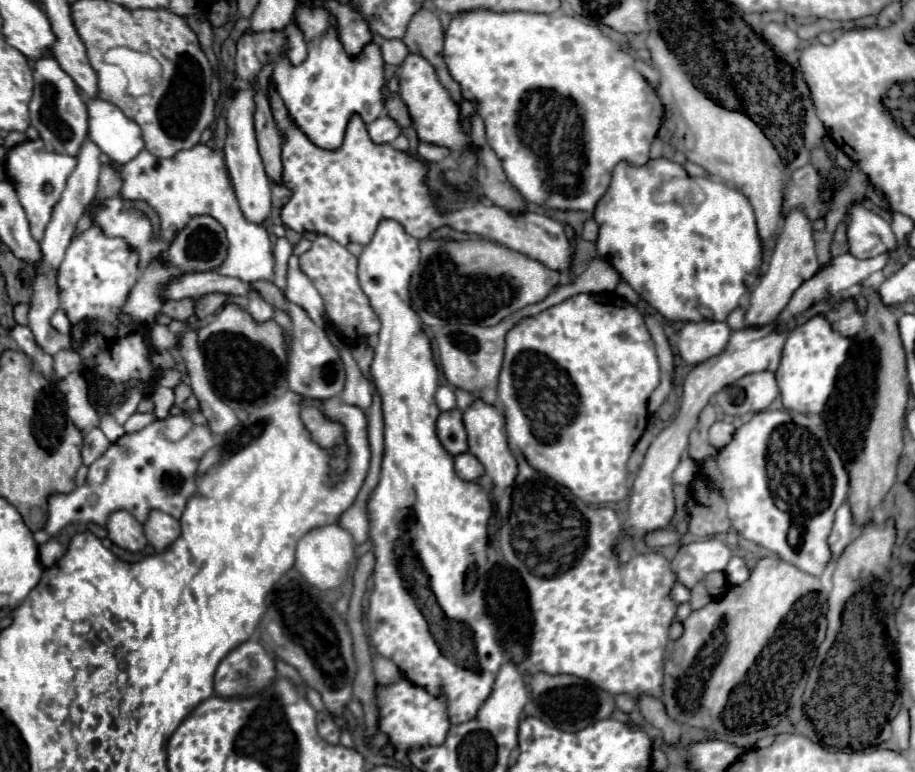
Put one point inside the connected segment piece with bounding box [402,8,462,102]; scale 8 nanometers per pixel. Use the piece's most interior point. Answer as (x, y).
(425, 36)

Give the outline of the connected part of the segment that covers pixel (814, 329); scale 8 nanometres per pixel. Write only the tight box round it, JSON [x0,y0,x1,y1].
[776,314,852,414]

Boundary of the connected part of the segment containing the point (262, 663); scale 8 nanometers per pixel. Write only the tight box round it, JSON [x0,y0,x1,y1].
[214,640,274,696]

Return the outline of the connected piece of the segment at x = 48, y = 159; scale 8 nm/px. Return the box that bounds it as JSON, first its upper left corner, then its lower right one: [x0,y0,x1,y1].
[6,140,74,240]

